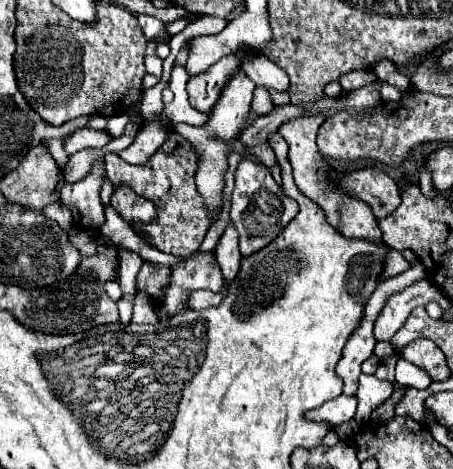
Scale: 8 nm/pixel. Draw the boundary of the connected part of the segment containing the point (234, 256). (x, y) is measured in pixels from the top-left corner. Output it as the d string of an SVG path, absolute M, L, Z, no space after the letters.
M229 223L215 247L215 259L223 271L225 281L233 281L233 277L237 277L237 269L241 269L241 253L239 253L239 245L237 245L237 231L233 227L233 223Z

